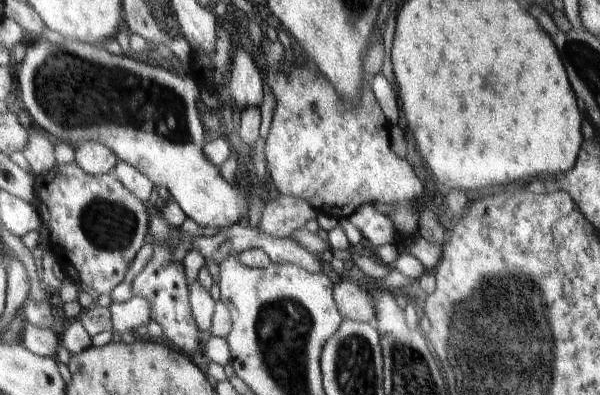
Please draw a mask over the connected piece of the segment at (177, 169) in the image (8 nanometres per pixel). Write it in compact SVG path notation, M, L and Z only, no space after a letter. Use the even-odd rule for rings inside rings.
M38 38L32 41L32 45L29 44L26 47L26 53L23 61L18 67L18 87L20 87L20 97L26 106L26 109L30 112L30 115L34 118L34 121L45 129L49 135L56 136L62 142L68 142L75 146L80 141L96 141L107 147L116 155L117 159L121 159L126 163L135 167L152 181L156 186L163 185L171 193L170 200L175 201L180 209L186 214L186 217L190 217L192 221L196 221L198 225L202 227L216 227L217 229L227 228L228 226L239 224L240 219L249 219L248 216L248 195L246 190L240 187L239 184L232 187L232 183L228 183L218 167L214 167L206 157L204 157L204 126L200 121L200 115L198 114L198 105L200 101L199 84L193 75L180 75L169 72L166 69L160 69L160 67L150 67L146 63L140 63L140 61L134 61L130 57L116 57L116 55L110 55L108 51L100 49L97 45L89 43L79 42L76 40L67 39L62 44L53 43L45 38Z

